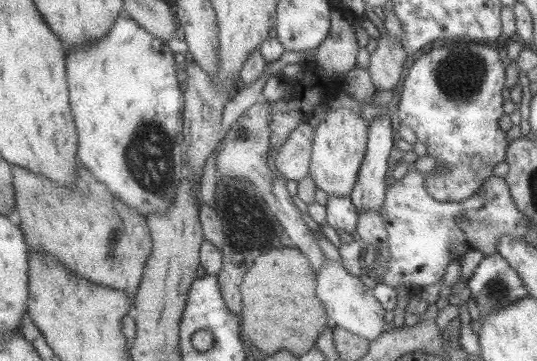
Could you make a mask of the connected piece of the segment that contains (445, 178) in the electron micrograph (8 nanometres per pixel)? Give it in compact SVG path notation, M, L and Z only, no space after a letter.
M457 40L421 54L408 69L408 75L402 81L397 116L400 123L407 125L417 141L426 147L426 153L436 161L435 167L446 169L430 171L424 178L427 193L436 201L462 201L470 197L490 176L494 165L505 161L506 132L500 130L496 122L503 114L501 91L505 87L505 66L496 49L486 43Z

